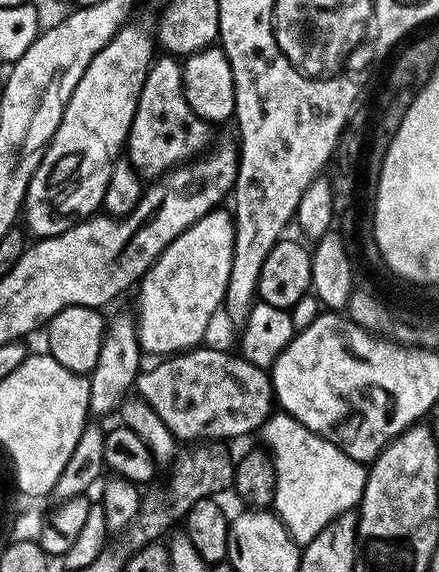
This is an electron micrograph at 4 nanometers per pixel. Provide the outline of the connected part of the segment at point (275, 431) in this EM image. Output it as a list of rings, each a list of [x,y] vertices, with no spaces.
[[[283,410],[273,411],[258,433],[276,467],[276,489],[272,508],[297,544],[309,544],[334,518],[359,505],[368,481],[368,468],[334,442],[314,434]]]

